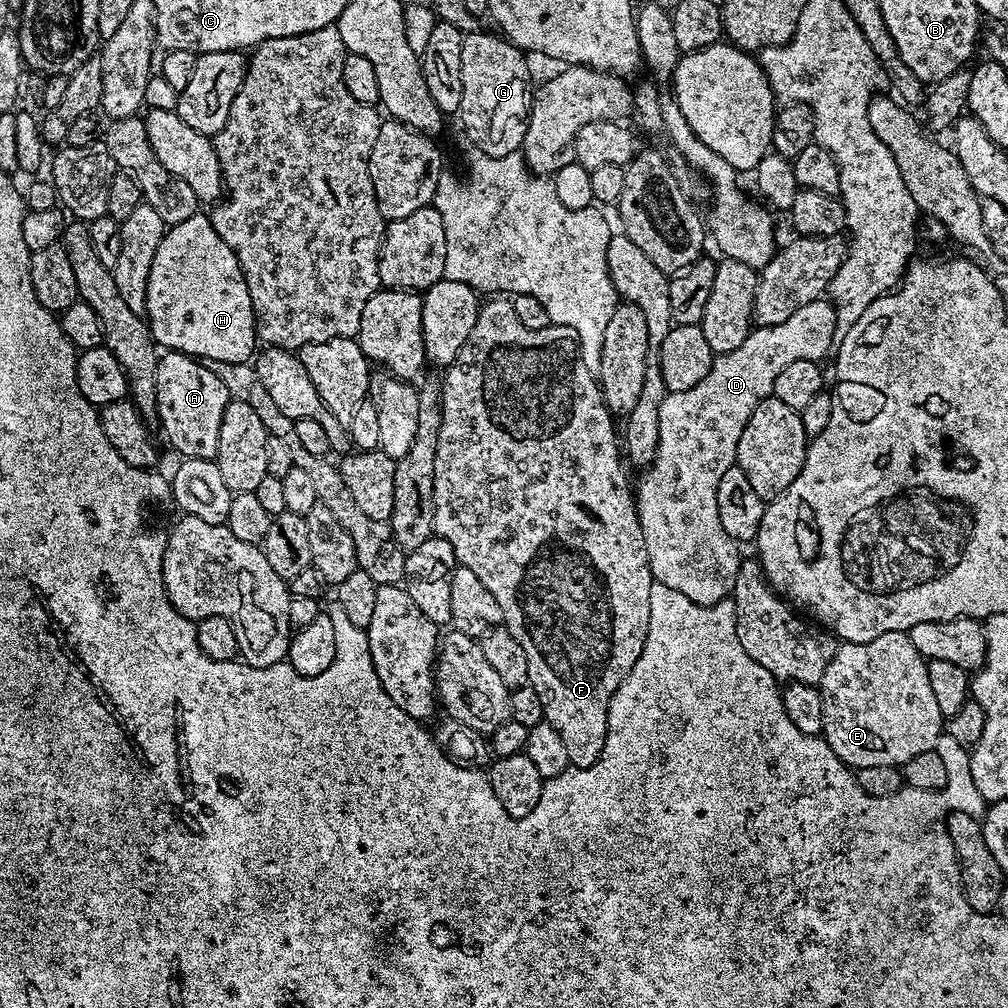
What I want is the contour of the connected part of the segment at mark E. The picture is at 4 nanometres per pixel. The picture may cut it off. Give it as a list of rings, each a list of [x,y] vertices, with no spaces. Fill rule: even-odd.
[[[887,632],[861,644],[841,643],[818,687],[824,723],[822,739],[837,758],[853,770],[866,766],[902,766],[917,754],[933,751],[945,731],[946,717],[938,710],[938,702],[930,690],[928,661],[914,650],[914,642],[910,642],[907,632]]]

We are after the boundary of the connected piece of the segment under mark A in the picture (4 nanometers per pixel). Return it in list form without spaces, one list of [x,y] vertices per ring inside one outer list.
[[[165,351],[156,361],[156,414],[168,440],[184,458],[215,460],[222,414],[230,397],[222,378],[208,368],[207,363],[184,355]]]

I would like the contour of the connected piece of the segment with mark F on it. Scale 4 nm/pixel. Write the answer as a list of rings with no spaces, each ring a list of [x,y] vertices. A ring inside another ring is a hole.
[[[488,298],[481,303],[478,320],[474,322],[474,328],[470,330],[470,338],[466,338],[466,342],[462,346],[462,350],[456,355],[456,361],[449,364],[442,376],[442,387],[440,390],[440,413],[442,420],[440,429],[438,430],[438,450],[434,454],[434,486],[432,487],[432,531],[435,535],[440,536],[446,542],[450,542],[450,546],[456,555],[456,563],[466,570],[474,570],[474,574],[478,578],[478,582],[482,582],[482,586],[486,586],[486,590],[490,590],[490,594],[494,594],[494,602],[498,602],[498,610],[502,610],[502,624],[510,630],[510,634],[514,634],[514,638],[518,638],[518,643],[522,645],[522,651],[526,653],[526,662],[528,663],[528,683],[532,685],[533,690],[538,694],[538,702],[542,702],[542,710],[544,711],[544,720],[554,726],[554,730],[558,730],[558,738],[562,738],[562,743],[566,746],[566,754],[573,768],[590,768],[595,765],[600,751],[604,745],[604,739],[608,733],[608,707],[610,706],[610,698],[618,690],[628,672],[634,666],[634,662],[638,662],[638,658],[642,654],[642,646],[646,642],[646,634],[648,633],[648,623],[650,622],[650,590],[653,586],[652,567],[648,565],[648,551],[646,550],[646,538],[642,538],[642,526],[640,519],[636,513],[636,502],[634,499],[633,487],[629,484],[628,476],[620,469],[620,456],[622,460],[622,448],[616,445],[616,428],[614,417],[609,412],[607,406],[604,405],[604,395],[600,392],[600,385],[597,377],[586,370],[586,366],[580,357],[580,346],[576,342],[574,330],[570,330],[564,324],[551,323],[542,330],[530,330],[530,326],[522,326],[522,322],[518,322],[518,314],[514,314],[514,306],[511,299],[508,298]]]

